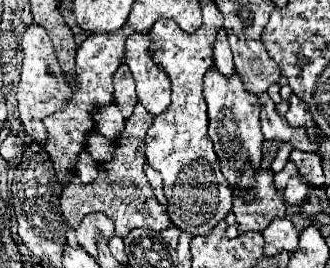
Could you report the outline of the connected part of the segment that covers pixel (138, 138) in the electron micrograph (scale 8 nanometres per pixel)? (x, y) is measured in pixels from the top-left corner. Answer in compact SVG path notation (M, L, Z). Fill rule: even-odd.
M139 102L137 112L133 112L131 118L125 120L125 130L123 130L121 138L115 140L113 158L99 166L101 176L91 184L83 184L77 178L77 174L71 174L69 182L61 184L61 210L63 210L63 216L69 226L77 228L81 218L89 212L107 214L115 222L115 234L121 238L127 232L131 232L133 228L151 228L155 232L161 232L171 224L165 208L157 202L157 198L149 186L149 180L145 176L145 170L143 170L143 166L147 162L143 142L145 142L145 132L151 126L153 118L155 116L151 112L147 112L147 108Z

